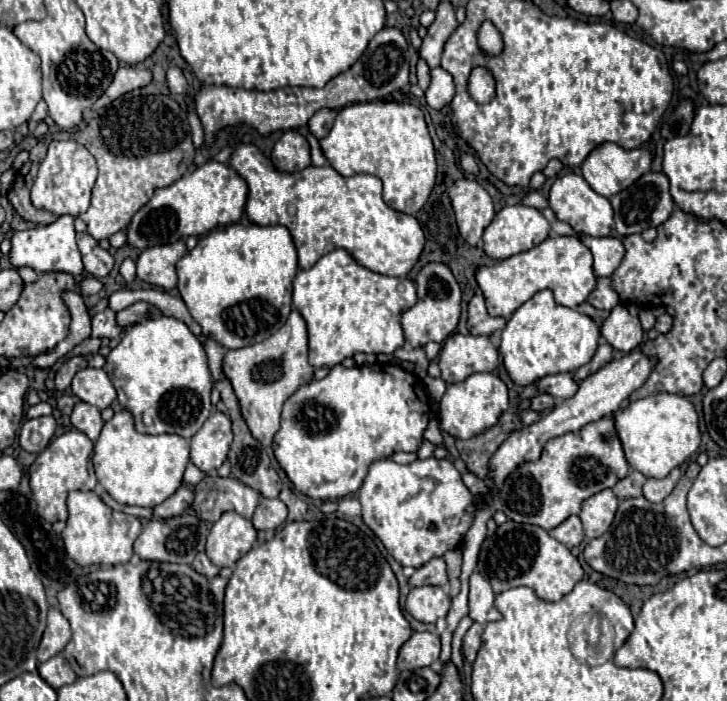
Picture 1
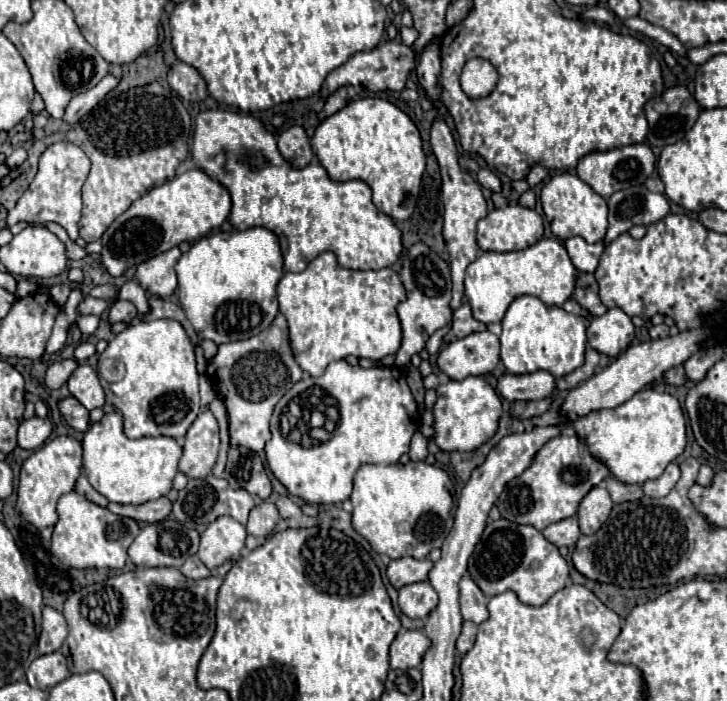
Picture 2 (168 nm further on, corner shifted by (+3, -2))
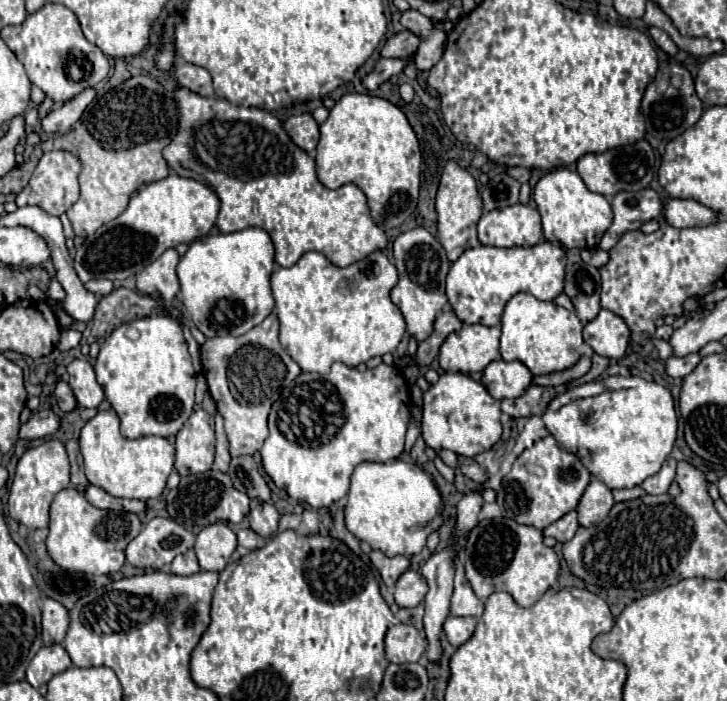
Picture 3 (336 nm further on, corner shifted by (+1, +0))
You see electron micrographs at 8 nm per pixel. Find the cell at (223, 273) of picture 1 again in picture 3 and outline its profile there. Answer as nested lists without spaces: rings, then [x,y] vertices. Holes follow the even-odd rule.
[[[248,227],[234,233],[212,233],[194,241],[176,267],[182,303],[192,323],[206,335],[244,335],[274,309],[270,275],[274,245],[264,229]]]

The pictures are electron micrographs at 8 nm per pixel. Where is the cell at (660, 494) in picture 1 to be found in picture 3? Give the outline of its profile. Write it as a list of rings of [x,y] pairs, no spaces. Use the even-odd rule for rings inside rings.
[[[668,457],[668,459],[664,461],[662,469],[660,469],[656,475],[648,477],[648,479],[642,483],[642,489],[644,489],[646,493],[650,493],[650,495],[666,493],[668,487],[670,487],[670,483],[674,481],[674,475],[676,475],[676,461],[674,461],[672,457]]]

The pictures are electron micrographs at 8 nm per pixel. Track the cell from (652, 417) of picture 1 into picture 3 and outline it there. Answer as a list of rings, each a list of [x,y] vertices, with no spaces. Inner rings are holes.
[[[632,375],[604,377],[574,387],[554,397],[542,419],[558,445],[580,457],[592,477],[610,489],[630,489],[658,473],[674,447],[678,431],[670,391],[654,381]]]

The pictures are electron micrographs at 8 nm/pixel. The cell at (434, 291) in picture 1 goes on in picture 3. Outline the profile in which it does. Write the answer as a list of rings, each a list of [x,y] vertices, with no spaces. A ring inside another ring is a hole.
[[[416,227],[404,231],[394,241],[394,263],[398,269],[398,283],[392,287],[392,301],[398,305],[406,319],[408,333],[418,341],[424,341],[432,333],[432,325],[436,315],[448,307],[444,279],[450,267],[446,251],[438,243],[438,239],[428,233],[424,227]]]

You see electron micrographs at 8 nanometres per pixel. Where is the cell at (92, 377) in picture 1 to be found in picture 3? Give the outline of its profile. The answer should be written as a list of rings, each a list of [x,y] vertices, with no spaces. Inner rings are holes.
[[[74,359],[68,365],[68,383],[76,395],[78,407],[98,407],[104,401],[104,391],[86,359]]]

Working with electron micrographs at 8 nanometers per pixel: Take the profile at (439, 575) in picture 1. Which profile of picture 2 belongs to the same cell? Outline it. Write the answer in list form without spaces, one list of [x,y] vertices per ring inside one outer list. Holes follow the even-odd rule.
[[[404,557],[404,559],[392,561],[388,565],[388,579],[396,589],[400,589],[400,587],[410,585],[410,583],[426,581],[426,575],[430,573],[430,567],[434,567],[434,563],[430,559]]]

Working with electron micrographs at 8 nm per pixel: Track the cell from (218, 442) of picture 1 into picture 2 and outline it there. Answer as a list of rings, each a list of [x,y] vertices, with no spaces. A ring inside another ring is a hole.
[[[202,411],[190,425],[184,443],[184,455],[180,459],[180,471],[186,477],[208,475],[216,463],[220,451],[218,421],[212,411]]]

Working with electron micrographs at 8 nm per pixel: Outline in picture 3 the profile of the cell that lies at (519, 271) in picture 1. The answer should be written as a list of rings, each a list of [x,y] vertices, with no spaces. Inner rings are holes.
[[[538,243],[532,247],[488,247],[478,245],[464,251],[452,265],[446,277],[446,295],[452,311],[462,323],[500,325],[500,315],[508,299],[520,291],[534,295],[540,301],[552,301],[564,287],[566,255],[558,243]]]

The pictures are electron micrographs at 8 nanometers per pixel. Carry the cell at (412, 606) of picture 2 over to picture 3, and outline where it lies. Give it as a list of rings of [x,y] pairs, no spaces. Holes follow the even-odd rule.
[[[406,569],[396,581],[394,599],[400,607],[416,607],[424,601],[426,591],[428,591],[428,585],[424,577],[420,577],[420,573],[414,569]]]

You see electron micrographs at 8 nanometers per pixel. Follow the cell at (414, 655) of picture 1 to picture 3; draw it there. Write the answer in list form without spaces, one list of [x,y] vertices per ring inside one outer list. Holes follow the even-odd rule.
[[[392,623],[388,627],[384,645],[386,645],[386,659],[390,663],[414,663],[424,653],[426,639],[412,625]]]

